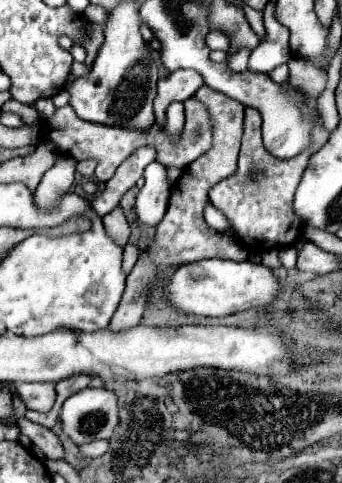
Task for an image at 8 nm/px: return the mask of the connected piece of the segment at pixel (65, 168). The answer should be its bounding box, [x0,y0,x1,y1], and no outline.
[34,155,76,209]

